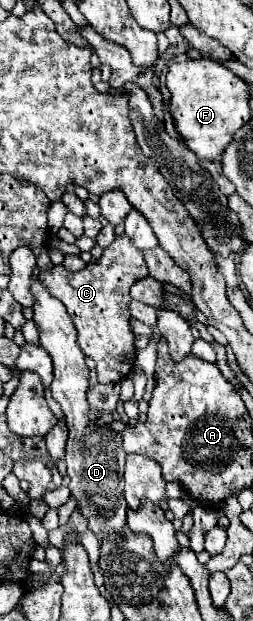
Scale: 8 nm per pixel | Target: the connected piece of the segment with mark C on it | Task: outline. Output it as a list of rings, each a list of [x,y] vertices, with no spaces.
[[[125,234],[117,236],[105,248],[105,252],[103,252],[103,256],[98,260],[98,263],[95,262],[93,264],[93,262],[89,262],[79,272],[69,272],[63,266],[53,266],[49,272],[47,270],[39,270],[39,278],[47,284],[47,288],[51,290],[51,294],[65,304],[69,316],[73,318],[73,324],[77,328],[77,344],[81,346],[81,350],[83,350],[85,356],[91,356],[95,360],[95,364],[97,364],[95,370],[97,370],[99,384],[119,382],[125,376],[129,376],[129,372],[133,370],[133,362],[135,362],[133,340],[135,340],[135,334],[129,328],[129,300],[131,300],[129,288],[131,288],[131,284],[135,280],[145,278],[145,276],[149,276],[149,272],[147,272],[143,254],[141,254],[141,250],[137,250],[131,244],[131,240]]]

